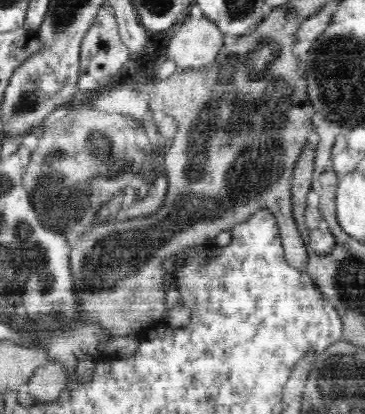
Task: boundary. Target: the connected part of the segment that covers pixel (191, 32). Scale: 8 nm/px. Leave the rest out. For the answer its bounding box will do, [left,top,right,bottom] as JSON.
[165,17,225,72]

